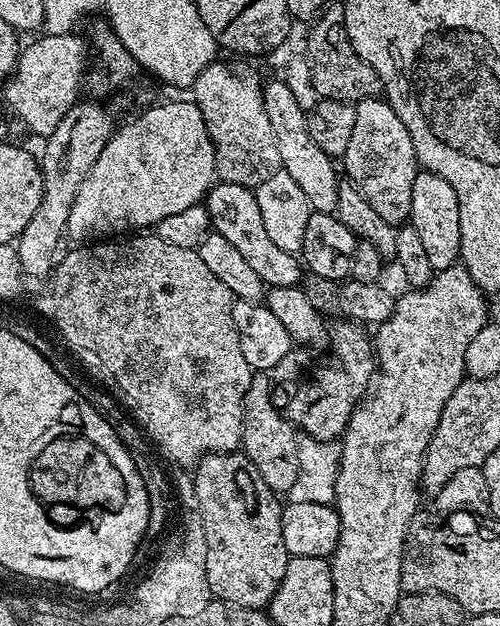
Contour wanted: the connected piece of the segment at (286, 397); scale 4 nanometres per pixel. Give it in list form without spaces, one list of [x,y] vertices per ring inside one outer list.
[[[349,319],[341,322],[332,329],[332,343],[334,339],[334,358],[331,361],[313,361],[310,358],[311,350],[306,347],[291,348],[280,363],[272,371],[272,388],[274,390],[274,406],[286,416],[286,420],[294,426],[295,430],[301,431],[305,436],[315,437],[317,441],[337,442],[346,431],[346,425],[350,421],[354,408],[359,401],[366,396],[370,379],[376,372],[376,358],[374,346],[367,330],[361,324]]]

